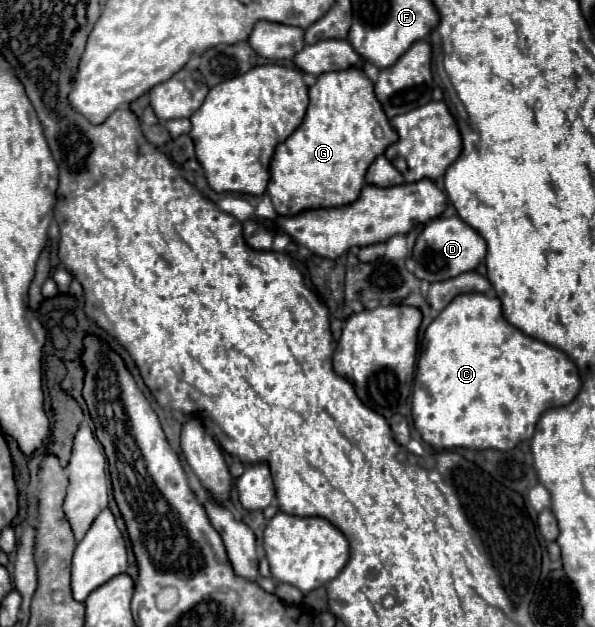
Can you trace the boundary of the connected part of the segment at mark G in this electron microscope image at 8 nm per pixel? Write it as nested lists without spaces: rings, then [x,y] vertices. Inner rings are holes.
[[[349,68],[341,72],[321,74],[309,88],[309,108],[301,126],[275,148],[271,160],[271,180],[267,186],[267,194],[271,196],[277,216],[297,216],[307,210],[353,204],[359,198],[361,188],[365,186],[365,174],[369,166],[393,142],[397,142],[397,132],[389,126],[389,120],[375,98],[373,84],[363,74],[363,70]],[[377,126],[383,126],[383,136],[375,134]]]

